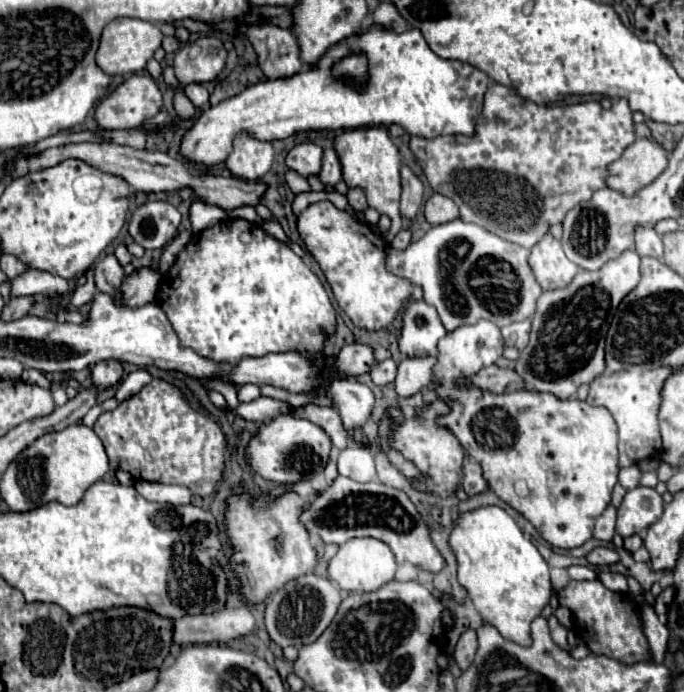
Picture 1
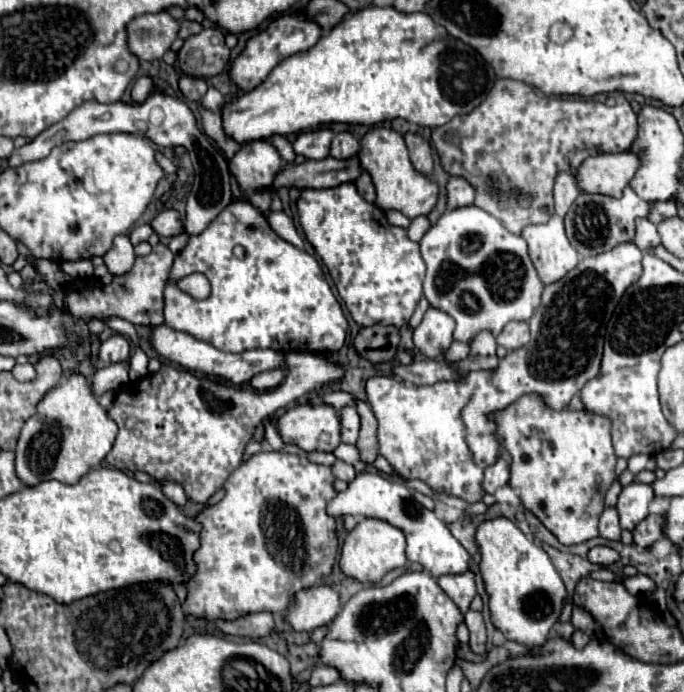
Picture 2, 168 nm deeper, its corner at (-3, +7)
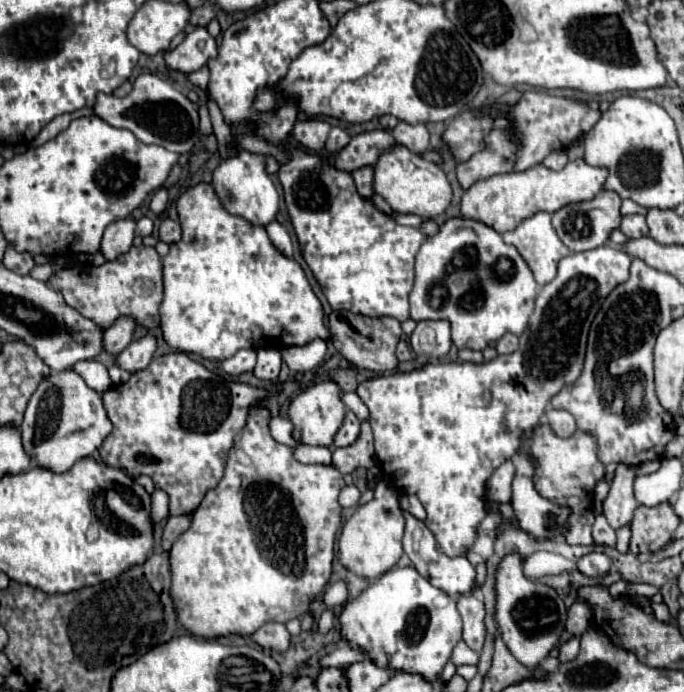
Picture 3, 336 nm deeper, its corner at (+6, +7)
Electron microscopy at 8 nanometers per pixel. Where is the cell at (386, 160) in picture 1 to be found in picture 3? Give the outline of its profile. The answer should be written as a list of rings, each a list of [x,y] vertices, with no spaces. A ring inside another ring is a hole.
[[[395,146],[393,150],[381,154],[381,158],[375,164],[373,188],[379,196],[383,196],[389,202],[393,212],[417,214],[423,218],[435,218],[443,214],[453,200],[453,190],[445,172],[435,162],[429,162],[419,154],[405,150],[405,146]]]

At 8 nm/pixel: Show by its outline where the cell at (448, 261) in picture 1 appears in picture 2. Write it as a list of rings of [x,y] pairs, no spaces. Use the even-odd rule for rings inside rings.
[[[464,206],[446,210],[436,224],[420,240],[420,252],[426,262],[426,278],[424,278],[424,296],[428,298],[430,306],[450,314],[456,320],[454,338],[460,342],[470,342],[478,332],[490,330],[494,336],[510,320],[530,320],[530,316],[540,306],[540,296],[544,290],[542,280],[538,278],[536,268],[530,262],[526,252],[526,240],[522,236],[510,234],[494,216],[476,208]]]

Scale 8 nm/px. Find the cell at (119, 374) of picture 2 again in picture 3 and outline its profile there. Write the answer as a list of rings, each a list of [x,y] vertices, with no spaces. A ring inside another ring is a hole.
[[[143,334],[143,338],[133,340],[117,358],[117,364],[127,372],[137,372],[149,366],[157,350],[157,338],[153,334]]]

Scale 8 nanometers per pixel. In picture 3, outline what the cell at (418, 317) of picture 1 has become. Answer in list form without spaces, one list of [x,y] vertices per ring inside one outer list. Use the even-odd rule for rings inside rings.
[[[423,320],[411,334],[411,348],[415,354],[429,360],[439,360],[451,350],[451,324],[445,320]]]

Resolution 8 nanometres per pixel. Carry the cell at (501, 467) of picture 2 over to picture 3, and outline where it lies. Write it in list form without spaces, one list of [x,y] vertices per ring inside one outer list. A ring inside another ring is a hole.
[[[511,460],[503,462],[487,482],[487,498],[491,502],[509,504],[511,502],[511,476],[515,478],[515,466]]]

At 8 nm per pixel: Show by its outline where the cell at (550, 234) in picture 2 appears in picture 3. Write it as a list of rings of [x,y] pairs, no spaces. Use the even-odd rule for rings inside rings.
[[[549,212],[527,218],[515,230],[505,232],[503,240],[519,250],[539,286],[545,286],[555,278],[559,260],[569,254],[569,248],[559,240],[551,226]]]

